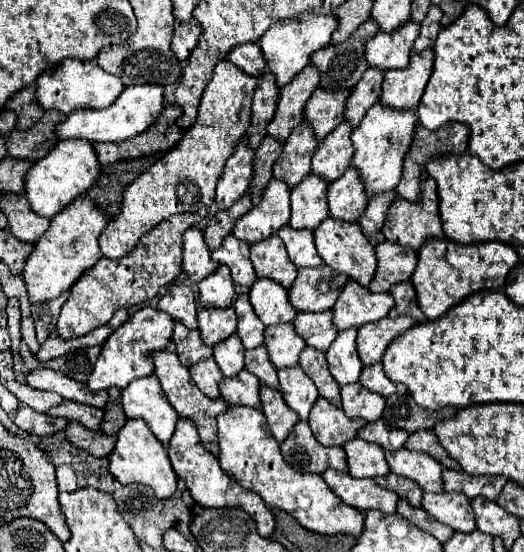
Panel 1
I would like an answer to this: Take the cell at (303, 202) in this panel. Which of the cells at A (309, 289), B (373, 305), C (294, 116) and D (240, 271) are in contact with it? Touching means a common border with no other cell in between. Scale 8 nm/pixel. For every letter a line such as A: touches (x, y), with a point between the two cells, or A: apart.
A: apart
B: apart
C: apart
D: apart

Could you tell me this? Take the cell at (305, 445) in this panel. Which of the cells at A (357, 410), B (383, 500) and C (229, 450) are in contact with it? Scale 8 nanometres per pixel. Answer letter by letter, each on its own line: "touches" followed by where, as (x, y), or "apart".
A: apart
B: touches (335, 470)
C: touches (292, 466)

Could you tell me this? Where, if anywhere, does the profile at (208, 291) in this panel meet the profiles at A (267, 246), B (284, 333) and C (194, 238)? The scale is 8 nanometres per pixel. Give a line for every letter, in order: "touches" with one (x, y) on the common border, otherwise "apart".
A: apart
B: apart
C: touches (208, 274)

